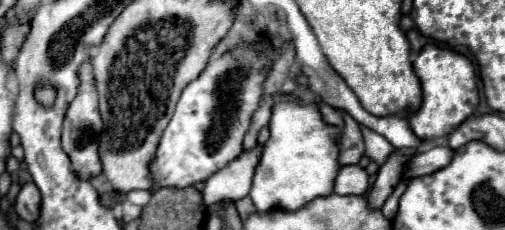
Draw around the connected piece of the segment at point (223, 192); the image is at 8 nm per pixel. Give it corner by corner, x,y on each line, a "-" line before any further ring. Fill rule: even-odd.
260,149
244,151
240,159
234,159
224,171
218,171
204,183
202,201
206,207
216,205
220,201
238,201
250,193
254,169
260,159

